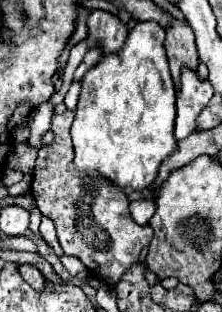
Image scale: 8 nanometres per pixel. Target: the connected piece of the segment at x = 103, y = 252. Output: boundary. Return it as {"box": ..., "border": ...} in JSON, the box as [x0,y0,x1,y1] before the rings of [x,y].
{"box":[32,111,152,285],"border":[[[72,111],[52,117],[54,141],[38,151],[36,167],[32,173],[32,195],[42,215],[54,221],[58,241],[66,255],[76,255],[92,275],[116,285],[124,271],[132,263],[140,261],[140,249],[152,241],[152,229],[140,227],[132,221],[128,211],[128,197],[110,179],[96,173],[76,171],[72,159],[70,125],[74,121]]]}

